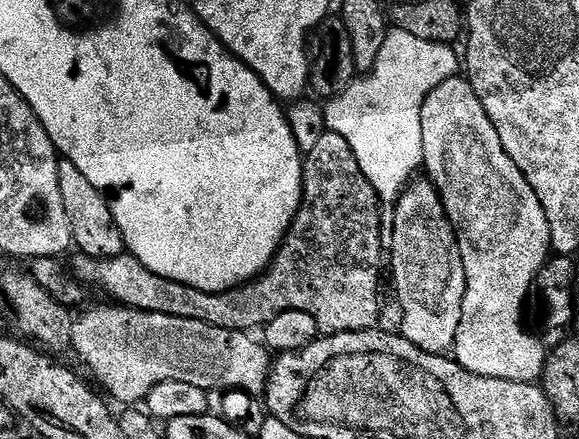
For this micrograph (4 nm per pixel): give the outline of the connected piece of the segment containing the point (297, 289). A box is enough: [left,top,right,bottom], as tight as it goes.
[70,131,386,336]

